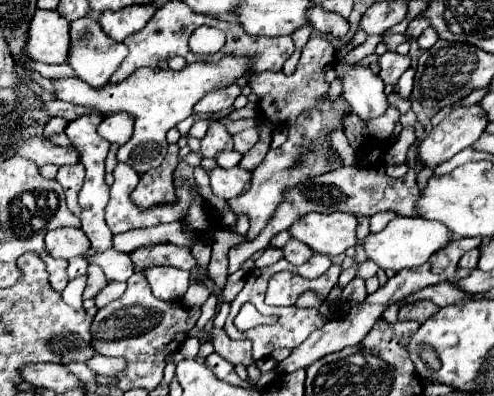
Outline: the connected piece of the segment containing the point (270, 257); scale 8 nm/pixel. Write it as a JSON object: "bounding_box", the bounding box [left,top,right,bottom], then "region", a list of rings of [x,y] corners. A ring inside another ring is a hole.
{"bounding_box":[255,249,283,267],"region":[[[265,249],[263,255],[255,261],[255,267],[267,267],[267,265],[273,265],[275,261],[283,259],[283,253],[281,249]]]}

